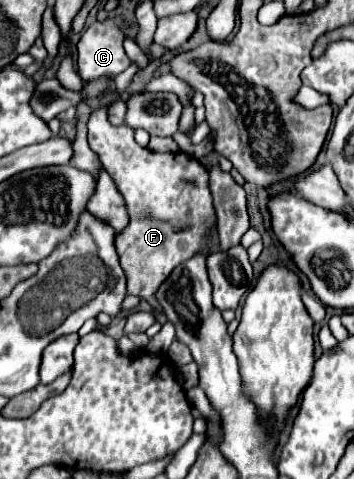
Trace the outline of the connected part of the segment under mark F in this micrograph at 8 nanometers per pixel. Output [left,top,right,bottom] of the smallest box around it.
[88,106,218,314]

